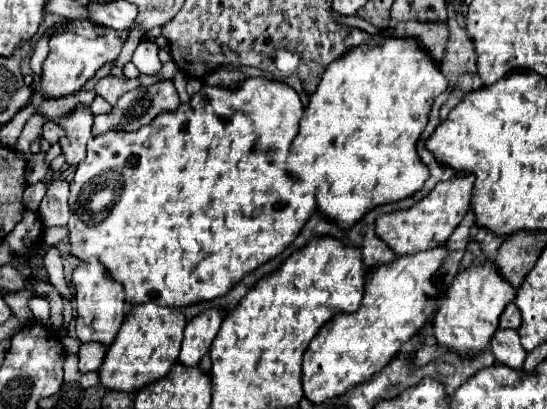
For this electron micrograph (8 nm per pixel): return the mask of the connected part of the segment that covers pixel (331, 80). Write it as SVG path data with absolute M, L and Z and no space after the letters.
M376 34L376 42L364 42L336 58L326 72L300 120L300 132L288 150L288 170L300 180L302 192L314 192L318 210L348 228L368 210L406 198L428 180L428 166L420 160L416 142L428 122L434 98L448 88L440 64L422 48L420 40Z

